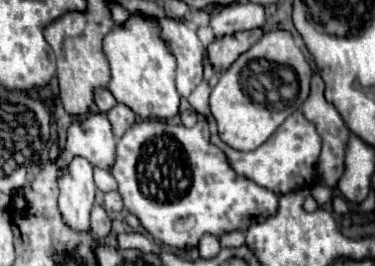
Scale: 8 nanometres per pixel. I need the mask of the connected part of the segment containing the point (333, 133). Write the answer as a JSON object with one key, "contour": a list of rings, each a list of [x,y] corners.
{"contour":[[[318,74],[312,76],[310,96],[304,102],[302,112],[316,124],[324,142],[318,160],[318,178],[326,186],[334,188],[344,174],[344,140],[348,140],[348,128],[338,110],[324,100],[324,82]]]}

